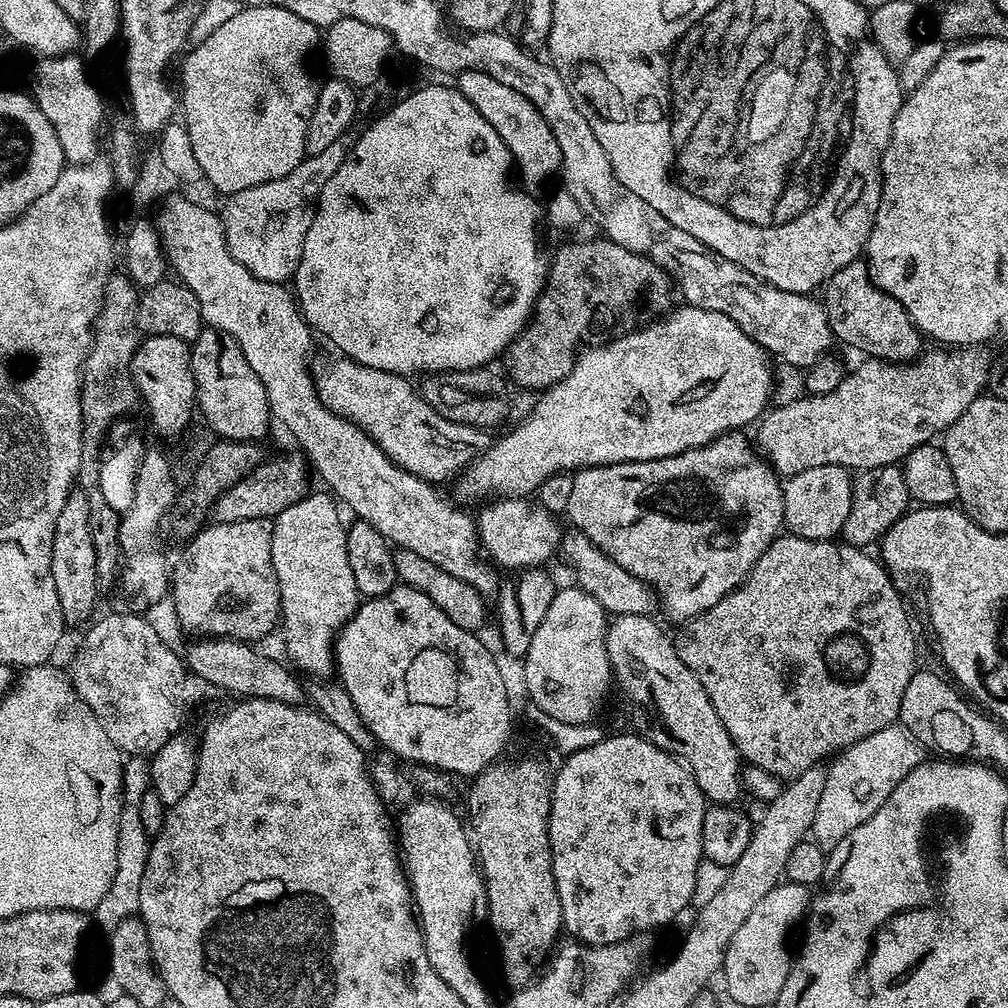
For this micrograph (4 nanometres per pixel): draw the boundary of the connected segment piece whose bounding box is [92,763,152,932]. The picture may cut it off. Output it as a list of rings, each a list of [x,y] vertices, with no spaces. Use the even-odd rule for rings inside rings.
[[[129,763],[124,769],[124,798],[120,805],[120,817],[118,818],[118,862],[114,870],[114,878],[110,882],[110,890],[102,897],[92,911],[96,925],[110,932],[119,922],[128,916],[139,913],[140,895],[142,894],[142,874],[146,874],[146,862],[152,849],[150,835],[142,826],[139,806],[142,796],[150,789],[150,772],[147,767],[140,764]]]

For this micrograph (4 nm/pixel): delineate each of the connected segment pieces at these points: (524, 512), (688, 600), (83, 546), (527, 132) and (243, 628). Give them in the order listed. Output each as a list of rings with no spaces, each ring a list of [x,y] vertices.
[[[506,496],[485,503],[480,516],[475,517],[479,532],[479,547],[497,569],[519,570],[547,565],[547,560],[557,555],[562,527],[555,515],[537,506],[531,499]]]
[[[743,431],[727,432],[717,440],[709,440],[701,448],[691,448],[677,456],[658,456],[650,460],[626,462],[625,464],[598,464],[581,468],[574,475],[574,486],[570,489],[570,506],[566,513],[567,519],[572,519],[571,527],[577,532],[586,534],[594,546],[598,546],[622,570],[634,574],[634,578],[648,585],[658,597],[659,603],[664,604],[664,612],[672,620],[687,622],[696,616],[701,616],[710,606],[718,606],[726,594],[730,594],[748,576],[748,572],[762,558],[764,551],[772,545],[784,523],[784,489],[781,477],[771,464],[760,455],[753,441],[744,437]]]
[[[79,490],[69,494],[66,506],[62,506],[62,514],[58,514],[58,522],[54,522],[50,574],[54,578],[54,590],[58,590],[58,604],[62,606],[62,618],[65,625],[69,629],[76,628],[79,624],[87,625],[93,619],[92,611],[96,608],[98,593],[95,582],[95,552],[94,541],[91,538],[89,503]]]
[[[464,71],[457,75],[456,86],[472,106],[497,130],[498,136],[506,142],[507,150],[512,155],[513,163],[521,176],[523,191],[536,198],[542,190],[542,182],[550,175],[555,175],[561,164],[561,150],[555,141],[553,131],[547,126],[542,114],[528,99],[516,90],[503,86],[502,82],[482,71]]]
[[[247,520],[229,524],[209,523],[201,527],[187,541],[180,556],[180,569],[170,576],[170,597],[177,610],[177,620],[183,631],[193,632],[196,638],[223,638],[260,642],[263,636],[277,631],[282,616],[280,607],[280,583],[274,574],[272,561],[272,520]]]

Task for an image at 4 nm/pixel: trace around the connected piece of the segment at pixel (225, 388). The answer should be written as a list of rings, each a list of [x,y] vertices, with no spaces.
[[[205,327],[198,338],[191,341],[192,373],[196,383],[196,402],[198,412],[217,433],[226,440],[263,441],[268,432],[270,413],[268,399],[262,382],[250,370],[238,342],[230,334],[219,332],[216,328]]]

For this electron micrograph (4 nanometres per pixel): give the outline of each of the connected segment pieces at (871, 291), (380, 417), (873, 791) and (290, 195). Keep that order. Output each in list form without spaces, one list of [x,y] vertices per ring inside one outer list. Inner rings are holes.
[[[863,259],[850,262],[838,270],[822,285],[822,303],[830,330],[837,341],[849,344],[865,357],[885,360],[887,364],[907,364],[922,352],[922,333],[912,324],[902,302],[890,298],[881,288],[877,288],[870,278],[868,265]]]
[[[343,354],[337,357],[335,360],[332,356],[324,356],[321,360],[313,359],[310,364],[312,380],[316,383],[316,393],[322,406],[357,424],[402,470],[423,480],[429,480],[432,485],[440,486],[443,485],[443,480],[451,481],[459,477],[469,464],[483,456],[484,451],[493,444],[493,437],[488,437],[491,435],[483,427],[475,428],[469,424],[457,424],[450,418],[442,418],[440,408],[430,406],[423,400],[411,379],[400,376],[397,372],[362,366],[357,360],[351,360]]]
[[[899,723],[878,730],[844,749],[827,765],[822,798],[819,799],[810,831],[811,839],[824,850],[838,846],[838,842],[842,842],[842,838],[846,838],[850,830],[858,830],[858,826],[868,821],[878,810],[878,806],[882,806],[882,802],[886,802],[886,798],[894,794],[894,786],[898,786],[898,782],[902,782],[902,778],[906,778],[910,770],[921,764],[920,752],[922,753],[922,746],[916,741],[914,734],[910,734],[910,730]]]
[[[290,170],[282,178],[262,182],[250,190],[238,190],[225,199],[228,201],[224,204],[222,219],[228,236],[252,236],[250,274],[275,284],[284,284],[295,277],[306,230],[310,230],[319,198],[316,188],[304,188],[304,172]]]

